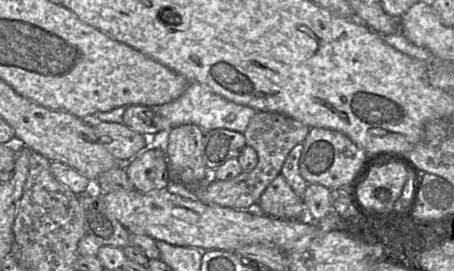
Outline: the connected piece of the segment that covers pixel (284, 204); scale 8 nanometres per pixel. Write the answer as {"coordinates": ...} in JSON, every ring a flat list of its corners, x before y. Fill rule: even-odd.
{"coordinates":[[278,175,262,193,256,204,261,214,284,220,303,220,303,198,298,196,282,175]]}

